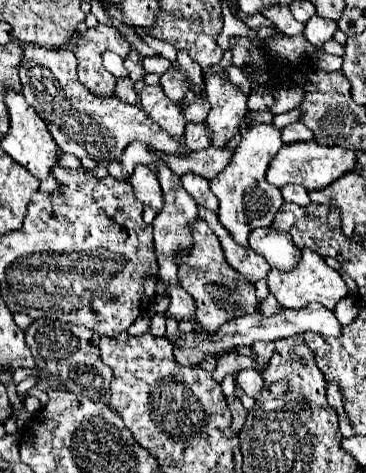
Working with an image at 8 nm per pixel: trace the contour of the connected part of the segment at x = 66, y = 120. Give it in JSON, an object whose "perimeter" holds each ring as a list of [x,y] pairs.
{"perimeter":[[[29,45],[23,51],[23,59],[19,65],[19,77],[21,77],[21,85],[23,85],[23,97],[27,99],[27,103],[37,111],[37,115],[47,123],[55,143],[59,145],[59,149],[63,153],[71,153],[79,159],[93,159],[93,161],[115,161],[123,155],[125,147],[131,141],[141,141],[141,143],[151,143],[153,149],[159,151],[167,151],[167,153],[179,153],[185,155],[187,151],[183,151],[183,145],[175,139],[171,139],[167,135],[167,131],[163,131],[157,123],[151,123],[151,119],[147,119],[147,115],[143,115],[143,111],[137,105],[127,105],[121,99],[113,97],[93,97],[89,95],[89,91],[79,83],[77,79],[77,59],[73,55],[71,49],[67,47],[59,47],[59,49],[47,49],[47,47],[35,47]]]}

